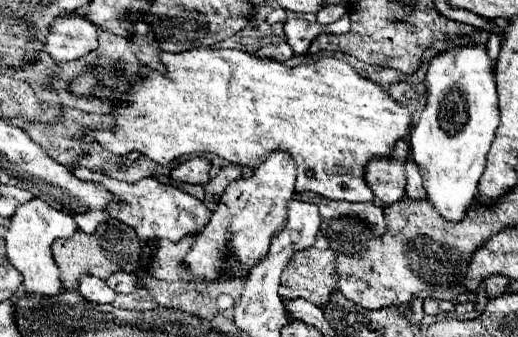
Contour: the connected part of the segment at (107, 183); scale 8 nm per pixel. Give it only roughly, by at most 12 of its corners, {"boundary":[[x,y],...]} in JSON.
{"boundary":[[76,167],[118,199],[104,211],[142,243],[202,231],[212,211],[156,177],[136,183]]}

